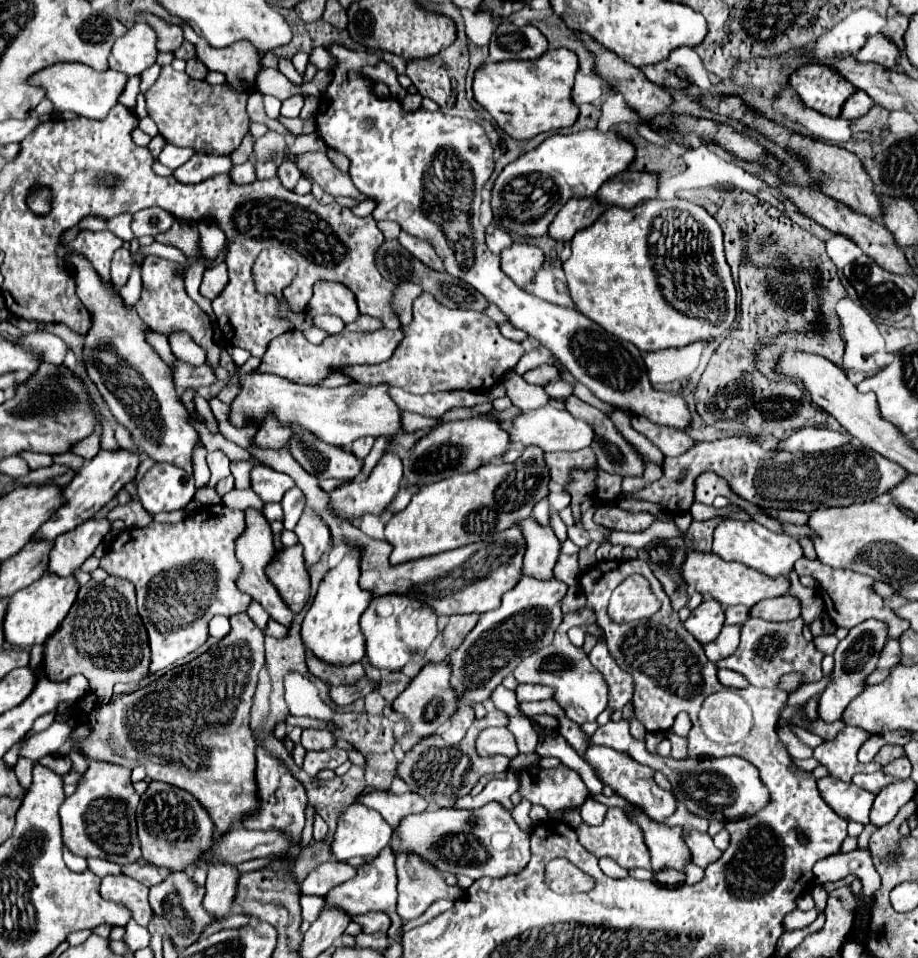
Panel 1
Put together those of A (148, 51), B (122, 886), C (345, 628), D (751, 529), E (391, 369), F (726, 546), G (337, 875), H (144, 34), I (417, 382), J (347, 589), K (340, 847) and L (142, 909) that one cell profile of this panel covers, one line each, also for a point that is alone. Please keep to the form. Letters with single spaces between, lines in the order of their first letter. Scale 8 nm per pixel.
A H
B L
C J
D F
E I
G
K

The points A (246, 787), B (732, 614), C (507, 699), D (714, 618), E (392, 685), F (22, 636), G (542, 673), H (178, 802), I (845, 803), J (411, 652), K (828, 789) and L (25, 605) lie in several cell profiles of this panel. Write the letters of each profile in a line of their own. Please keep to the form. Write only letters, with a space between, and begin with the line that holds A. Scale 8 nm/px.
A
B
C
D
E
F L
G
H
I K
J

